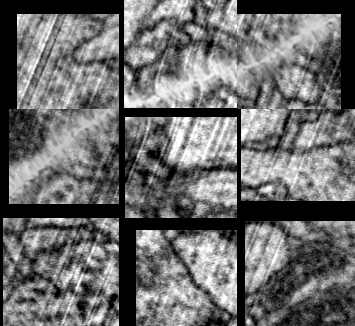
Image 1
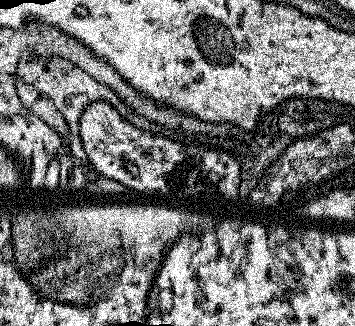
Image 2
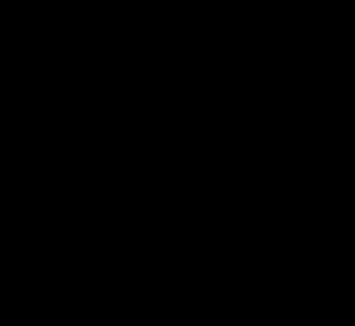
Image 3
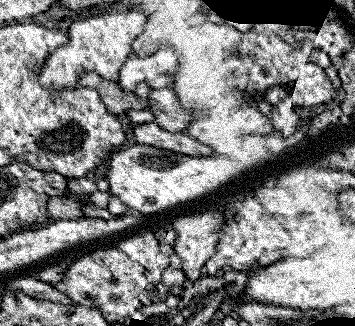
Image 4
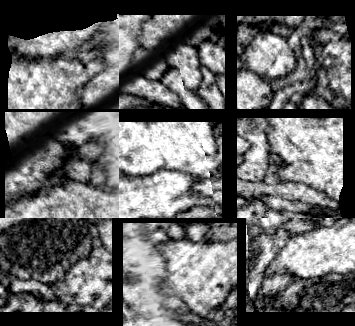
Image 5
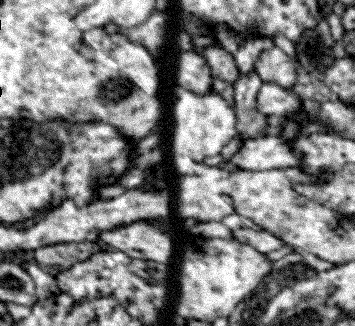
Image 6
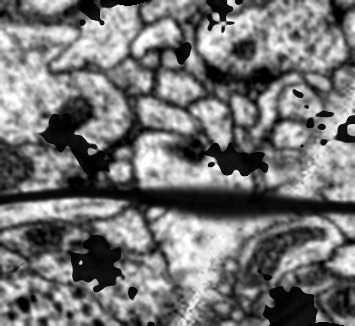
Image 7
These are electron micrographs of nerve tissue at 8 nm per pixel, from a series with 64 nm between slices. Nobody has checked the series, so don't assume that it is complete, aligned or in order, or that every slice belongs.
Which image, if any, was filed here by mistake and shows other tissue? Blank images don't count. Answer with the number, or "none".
2

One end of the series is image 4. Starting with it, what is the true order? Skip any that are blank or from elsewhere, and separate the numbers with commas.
4, 5, 7, 6, 1

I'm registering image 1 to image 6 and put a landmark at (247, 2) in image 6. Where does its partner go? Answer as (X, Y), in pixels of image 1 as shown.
(253, 35)

